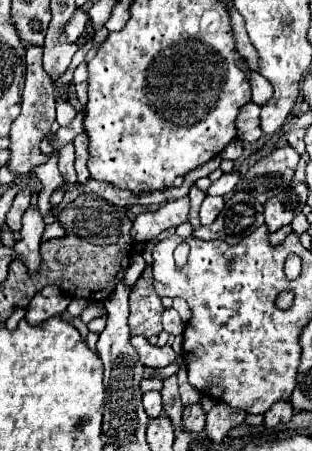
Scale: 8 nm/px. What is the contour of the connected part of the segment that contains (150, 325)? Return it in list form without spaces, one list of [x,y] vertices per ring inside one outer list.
[[[147,242],[147,246],[143,248],[143,258],[147,262],[141,278],[137,280],[137,284],[131,290],[129,296],[129,306],[131,306],[131,314],[129,314],[129,328],[131,328],[131,336],[159,336],[163,332],[161,326],[161,314],[163,314],[163,302],[157,296],[155,288],[153,288],[153,270],[151,270],[151,248],[153,242]]]

